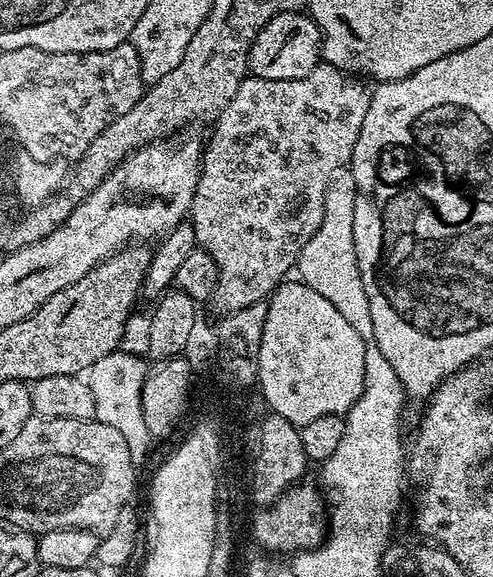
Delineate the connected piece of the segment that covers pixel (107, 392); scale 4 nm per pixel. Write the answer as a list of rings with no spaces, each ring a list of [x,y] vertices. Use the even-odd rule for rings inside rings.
[[[119,350],[98,360],[88,371],[88,383],[94,392],[95,421],[108,424],[122,432],[130,451],[131,462],[137,468],[143,467],[152,444],[151,434],[142,417],[141,404],[141,390],[150,368],[147,361],[142,356],[141,358],[126,353],[126,350]]]

